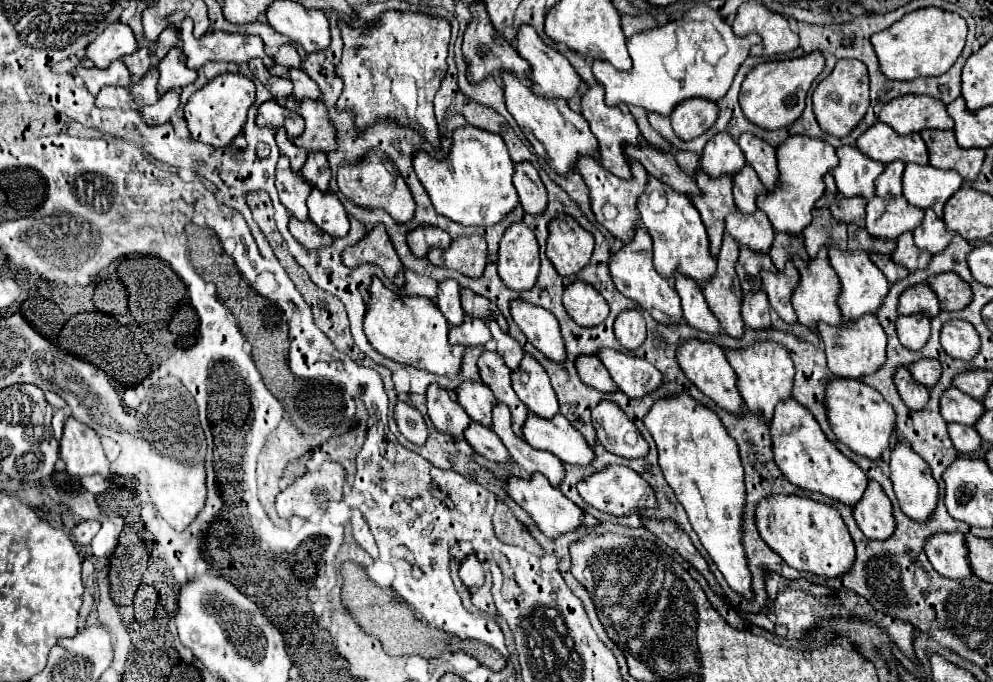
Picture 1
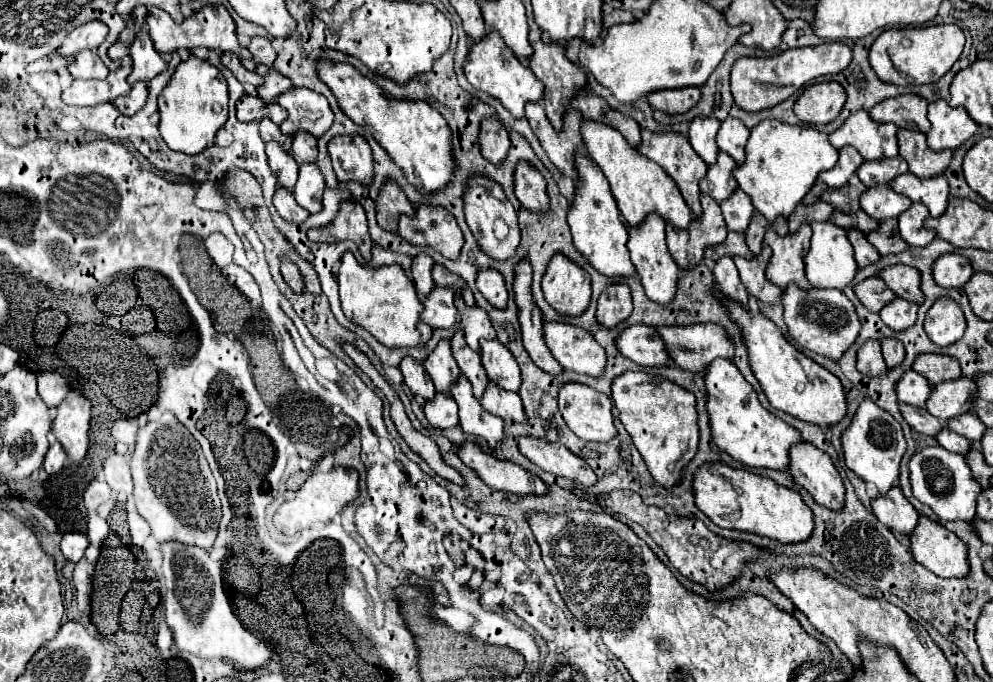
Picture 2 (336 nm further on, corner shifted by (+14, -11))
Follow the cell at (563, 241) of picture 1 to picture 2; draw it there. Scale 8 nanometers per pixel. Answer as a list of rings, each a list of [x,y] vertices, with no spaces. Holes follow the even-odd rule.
[[[520,163],[514,171],[514,193],[518,201],[534,211],[534,213],[546,213],[546,207],[550,207],[550,199],[546,193],[546,181],[544,177],[528,163]]]

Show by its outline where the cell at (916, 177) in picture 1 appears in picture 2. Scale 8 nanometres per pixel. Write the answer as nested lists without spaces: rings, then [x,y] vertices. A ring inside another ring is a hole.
[[[910,171],[898,175],[890,187],[906,195],[912,203],[924,203],[932,217],[940,217],[948,205],[948,183],[944,175],[932,179],[918,179]]]

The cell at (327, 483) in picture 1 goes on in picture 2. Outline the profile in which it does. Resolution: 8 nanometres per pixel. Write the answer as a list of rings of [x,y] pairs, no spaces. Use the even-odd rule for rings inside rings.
[[[334,467],[326,473],[312,473],[306,483],[296,491],[296,497],[282,503],[274,513],[274,525],[282,533],[296,533],[312,523],[326,523],[330,521],[344,505],[354,501],[358,495],[358,473],[354,469]]]

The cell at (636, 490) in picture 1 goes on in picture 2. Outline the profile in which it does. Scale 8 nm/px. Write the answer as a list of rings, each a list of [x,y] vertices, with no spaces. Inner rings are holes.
[[[520,437],[520,453],[538,465],[542,471],[548,471],[556,477],[564,477],[584,487],[592,487],[596,483],[594,471],[586,465],[584,459],[566,451],[560,443],[550,443],[534,437]]]

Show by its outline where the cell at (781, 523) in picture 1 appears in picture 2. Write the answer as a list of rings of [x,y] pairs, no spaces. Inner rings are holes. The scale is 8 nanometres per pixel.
[[[724,463],[702,465],[694,477],[696,507],[718,527],[754,533],[778,543],[804,543],[814,531],[814,513],[794,489]]]

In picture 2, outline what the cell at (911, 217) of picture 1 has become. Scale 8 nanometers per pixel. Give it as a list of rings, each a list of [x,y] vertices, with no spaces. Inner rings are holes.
[[[888,185],[882,187],[872,187],[868,189],[862,199],[860,199],[860,207],[862,211],[876,219],[878,223],[890,217],[898,217],[902,211],[906,211],[912,205],[912,201],[896,191],[892,191]]]

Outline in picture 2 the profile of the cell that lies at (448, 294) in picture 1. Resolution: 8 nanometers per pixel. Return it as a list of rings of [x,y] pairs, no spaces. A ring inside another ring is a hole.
[[[418,255],[418,257],[414,257],[412,277],[414,277],[414,287],[416,287],[418,297],[426,297],[426,295],[430,295],[430,291],[434,289],[432,267],[434,267],[434,261],[432,261],[428,255]]]

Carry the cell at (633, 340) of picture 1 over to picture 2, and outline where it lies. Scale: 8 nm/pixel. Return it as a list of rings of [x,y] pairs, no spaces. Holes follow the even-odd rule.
[[[610,285],[608,289],[602,291],[596,311],[596,319],[598,323],[602,323],[602,327],[606,329],[616,327],[630,315],[632,315],[632,297],[628,285]]]

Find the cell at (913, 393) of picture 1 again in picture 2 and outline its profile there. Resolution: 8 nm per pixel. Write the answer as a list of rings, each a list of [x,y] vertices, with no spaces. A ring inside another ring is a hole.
[[[868,341],[864,347],[858,351],[858,371],[866,377],[878,377],[888,373],[888,367],[884,363],[880,343],[878,341]]]

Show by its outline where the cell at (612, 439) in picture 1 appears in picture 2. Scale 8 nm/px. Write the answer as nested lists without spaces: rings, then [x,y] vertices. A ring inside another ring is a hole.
[[[566,383],[558,393],[560,413],[582,441],[606,443],[618,433],[612,417],[612,399],[580,383]]]

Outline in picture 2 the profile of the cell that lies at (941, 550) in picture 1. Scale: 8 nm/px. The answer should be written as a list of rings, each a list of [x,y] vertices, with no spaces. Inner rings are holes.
[[[892,487],[886,495],[878,495],[872,501],[872,511],[880,523],[884,523],[890,531],[902,533],[910,537],[914,527],[918,525],[918,511],[910,505],[910,501],[902,495],[900,487]]]

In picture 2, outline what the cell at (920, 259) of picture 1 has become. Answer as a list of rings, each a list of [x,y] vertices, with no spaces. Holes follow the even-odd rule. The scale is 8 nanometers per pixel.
[[[886,219],[880,223],[878,231],[872,231],[866,235],[868,241],[878,249],[880,255],[896,255],[906,251],[906,243],[900,239],[898,233],[898,219]]]

